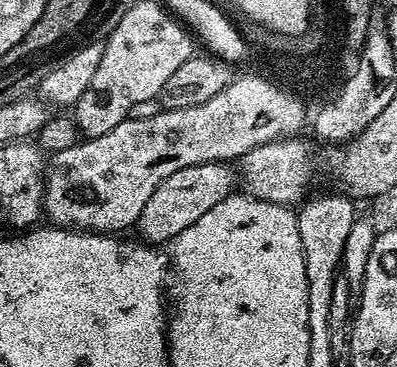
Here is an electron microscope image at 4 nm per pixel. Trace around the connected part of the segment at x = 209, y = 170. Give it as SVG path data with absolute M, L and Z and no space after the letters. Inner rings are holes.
M201 162L188 168L180 168L180 172L172 172L156 192L144 204L144 212L140 212L136 223L137 237L147 244L169 243L188 224L196 224L204 212L220 204L236 186L236 176L230 172L231 167L224 162Z

